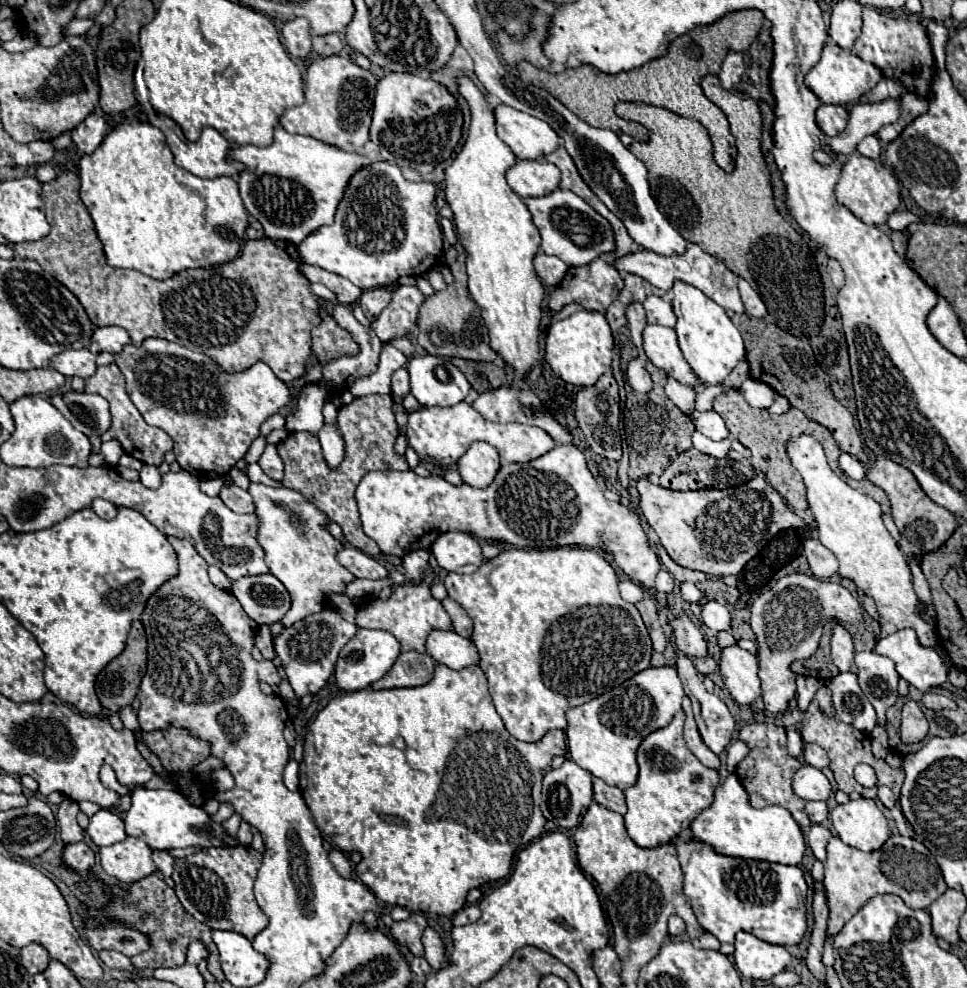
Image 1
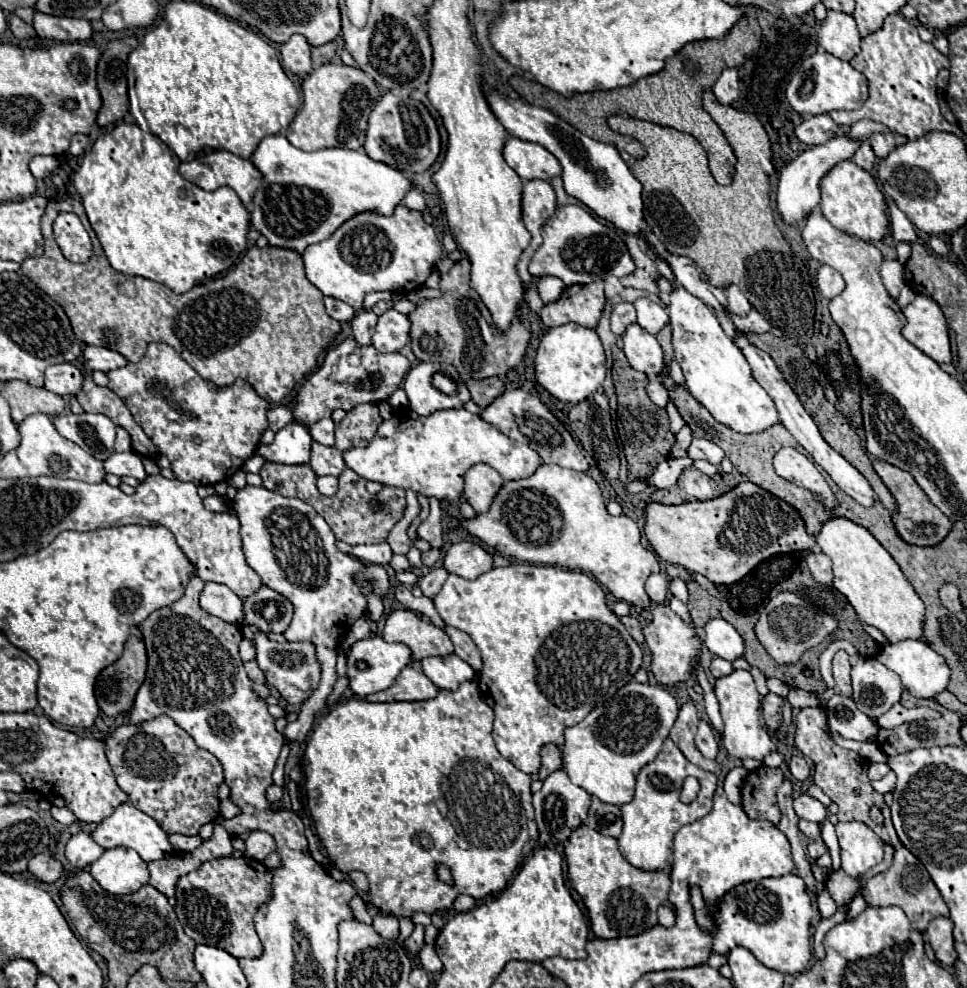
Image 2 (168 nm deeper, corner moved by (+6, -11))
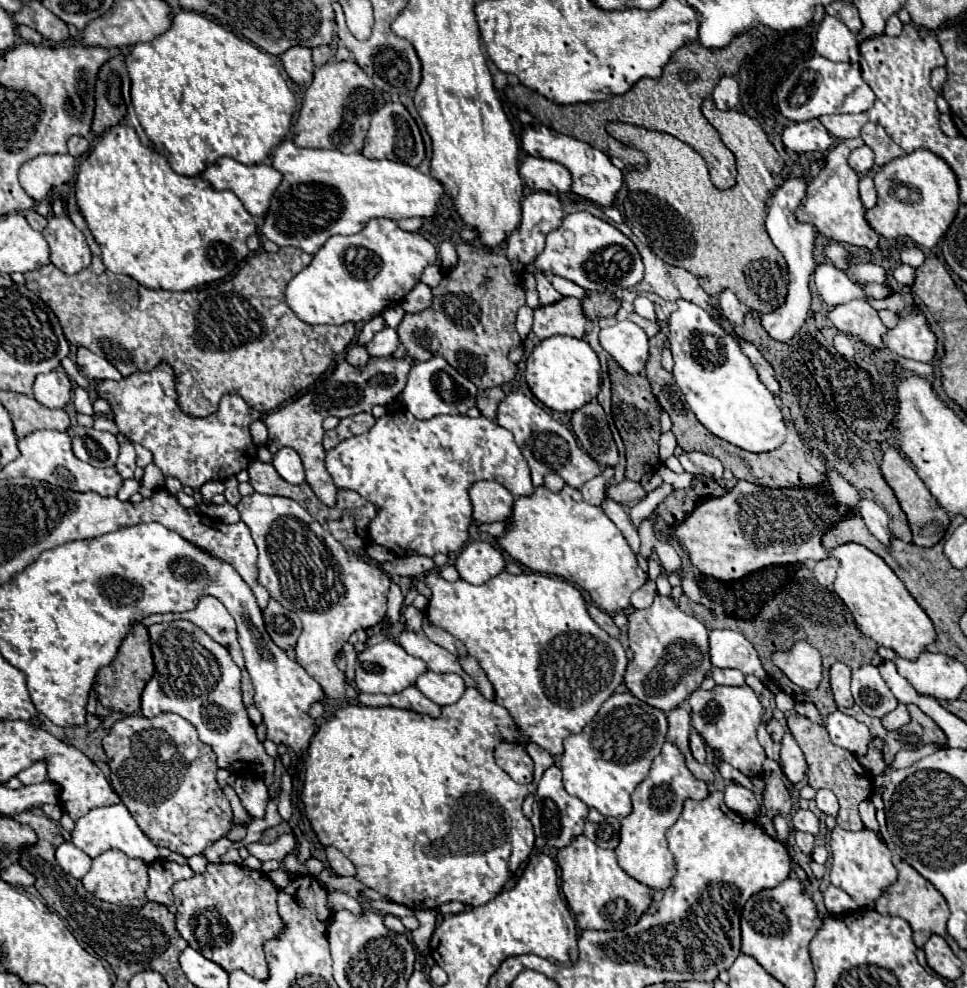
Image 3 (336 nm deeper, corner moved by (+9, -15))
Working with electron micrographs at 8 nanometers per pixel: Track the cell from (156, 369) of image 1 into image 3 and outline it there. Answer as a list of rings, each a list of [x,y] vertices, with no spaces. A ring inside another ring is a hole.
[[[160,360],[160,364],[156,364],[152,372],[134,372],[132,376],[122,378],[120,382],[116,380],[100,382],[98,396],[104,396],[108,404],[112,406],[112,414],[116,418],[116,426],[120,428],[120,432],[128,436],[132,442],[138,442],[144,448],[148,448],[154,454],[154,464],[162,470],[162,474],[178,478],[184,486],[198,490],[210,480],[224,482],[230,476],[236,476],[240,470],[248,468],[252,460],[256,460],[258,448],[250,436],[250,424],[262,418],[262,414],[254,410],[252,406],[248,406],[244,398],[236,394],[228,394],[220,400],[220,406],[214,414],[204,416],[204,418],[188,416],[186,412],[182,412],[178,396],[176,396],[176,374],[172,372],[170,364],[164,364],[164,360]]]

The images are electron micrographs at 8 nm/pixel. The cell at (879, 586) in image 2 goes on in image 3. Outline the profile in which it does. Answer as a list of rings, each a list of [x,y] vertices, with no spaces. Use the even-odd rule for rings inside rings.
[[[848,542],[830,550],[838,560],[838,576],[834,580],[834,592],[842,598],[854,616],[858,630],[872,638],[876,644],[892,648],[898,656],[914,660],[936,638],[932,620],[910,596],[902,580],[888,568],[888,564],[862,544]]]

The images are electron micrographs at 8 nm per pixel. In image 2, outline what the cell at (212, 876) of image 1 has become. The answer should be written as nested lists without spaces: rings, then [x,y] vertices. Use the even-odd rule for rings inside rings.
[[[217,858],[201,864],[199,870],[189,872],[177,882],[175,912],[185,934],[197,944],[207,944],[229,952],[235,958],[259,958],[263,944],[255,932],[255,912],[271,900],[273,872],[265,864],[243,858]]]

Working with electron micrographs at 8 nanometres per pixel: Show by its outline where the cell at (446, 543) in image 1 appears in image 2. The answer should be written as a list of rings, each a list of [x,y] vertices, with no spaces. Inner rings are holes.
[[[457,542],[445,554],[443,566],[451,574],[475,580],[477,576],[493,568],[493,558],[485,548],[481,548],[475,542]]]

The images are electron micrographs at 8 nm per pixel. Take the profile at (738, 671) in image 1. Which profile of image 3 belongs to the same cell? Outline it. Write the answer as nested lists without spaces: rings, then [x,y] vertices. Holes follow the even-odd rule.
[[[714,686],[712,690],[694,690],[690,696],[692,728],[714,750],[720,750],[722,758],[738,768],[748,778],[760,776],[762,762],[766,760],[764,748],[756,738],[756,730],[762,724],[762,704],[750,686]]]

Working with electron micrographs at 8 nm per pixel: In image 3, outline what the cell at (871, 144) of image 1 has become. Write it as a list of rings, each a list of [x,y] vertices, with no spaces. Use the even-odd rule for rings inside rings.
[[[860,146],[850,152],[848,164],[858,172],[858,174],[868,174],[874,168],[874,152],[868,146]]]

